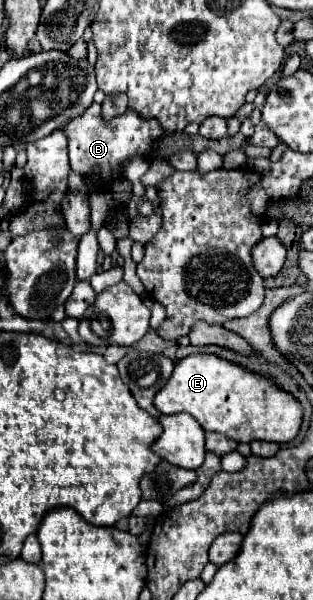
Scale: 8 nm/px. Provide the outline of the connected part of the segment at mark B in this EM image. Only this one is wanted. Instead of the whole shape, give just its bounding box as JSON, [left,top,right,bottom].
[64,104,162,186]

